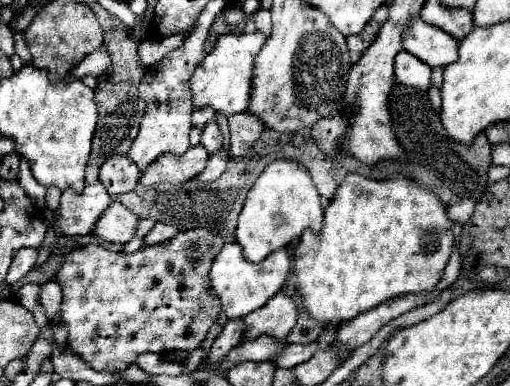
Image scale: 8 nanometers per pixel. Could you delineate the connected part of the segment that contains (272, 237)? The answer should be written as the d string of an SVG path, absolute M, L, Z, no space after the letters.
M274 159L270 165L266 165L246 195L236 225L236 241L242 245L248 261L260 263L272 251L290 245L290 241L300 237L304 229L318 233L322 229L322 219L322 199L304 163L298 159Z

